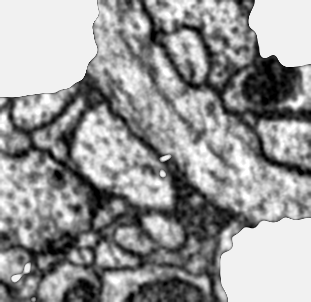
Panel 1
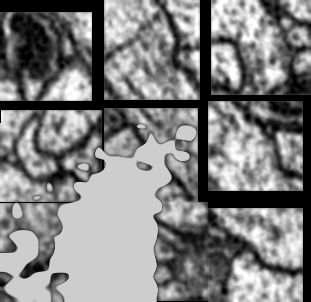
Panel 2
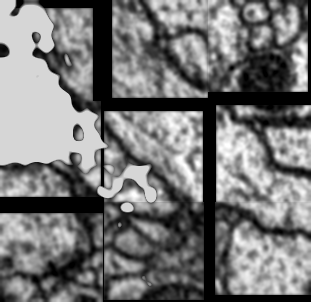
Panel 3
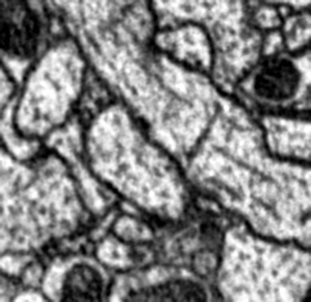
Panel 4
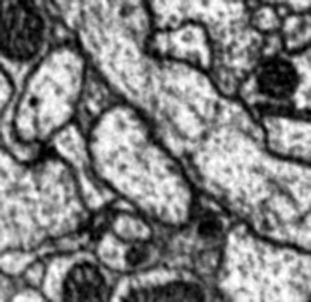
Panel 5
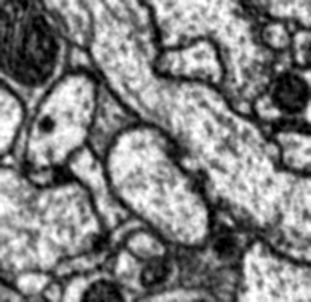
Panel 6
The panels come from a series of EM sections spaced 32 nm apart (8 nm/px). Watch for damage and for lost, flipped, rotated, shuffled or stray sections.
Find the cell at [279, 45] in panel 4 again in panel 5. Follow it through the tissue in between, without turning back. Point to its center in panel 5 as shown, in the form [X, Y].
[273, 45]

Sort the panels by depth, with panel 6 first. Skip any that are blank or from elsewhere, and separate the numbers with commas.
6, 5, 4, 2, 3, 1

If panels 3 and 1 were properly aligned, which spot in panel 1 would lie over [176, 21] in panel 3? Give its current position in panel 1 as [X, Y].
[173, 17]

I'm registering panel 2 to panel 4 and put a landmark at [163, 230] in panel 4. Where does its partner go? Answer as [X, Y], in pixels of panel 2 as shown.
[185, 249]

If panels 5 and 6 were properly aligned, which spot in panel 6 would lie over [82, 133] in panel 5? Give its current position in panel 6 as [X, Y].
[96, 153]

